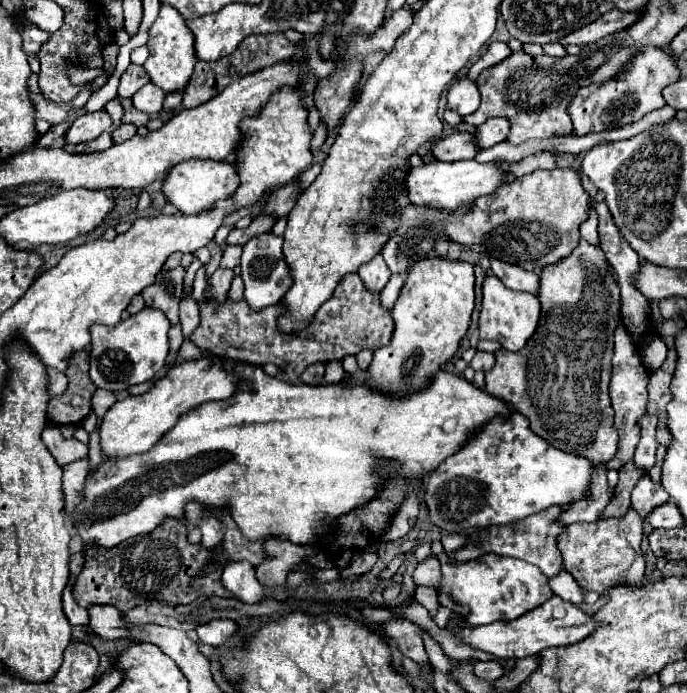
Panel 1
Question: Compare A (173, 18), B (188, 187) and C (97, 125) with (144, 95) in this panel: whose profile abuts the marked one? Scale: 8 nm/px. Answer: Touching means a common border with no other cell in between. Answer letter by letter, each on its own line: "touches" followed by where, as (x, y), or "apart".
A: touches (157, 87)
B: apart
C: apart

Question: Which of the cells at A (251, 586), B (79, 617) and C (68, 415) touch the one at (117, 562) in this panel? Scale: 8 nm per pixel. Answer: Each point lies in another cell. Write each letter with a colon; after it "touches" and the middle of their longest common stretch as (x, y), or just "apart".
A: touches (223, 584)
B: touches (75, 600)
C: apart

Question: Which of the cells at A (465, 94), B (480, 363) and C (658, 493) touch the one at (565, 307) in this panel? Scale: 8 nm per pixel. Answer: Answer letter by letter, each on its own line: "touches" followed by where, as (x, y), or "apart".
A: apart
B: touches (494, 363)
C: apart

